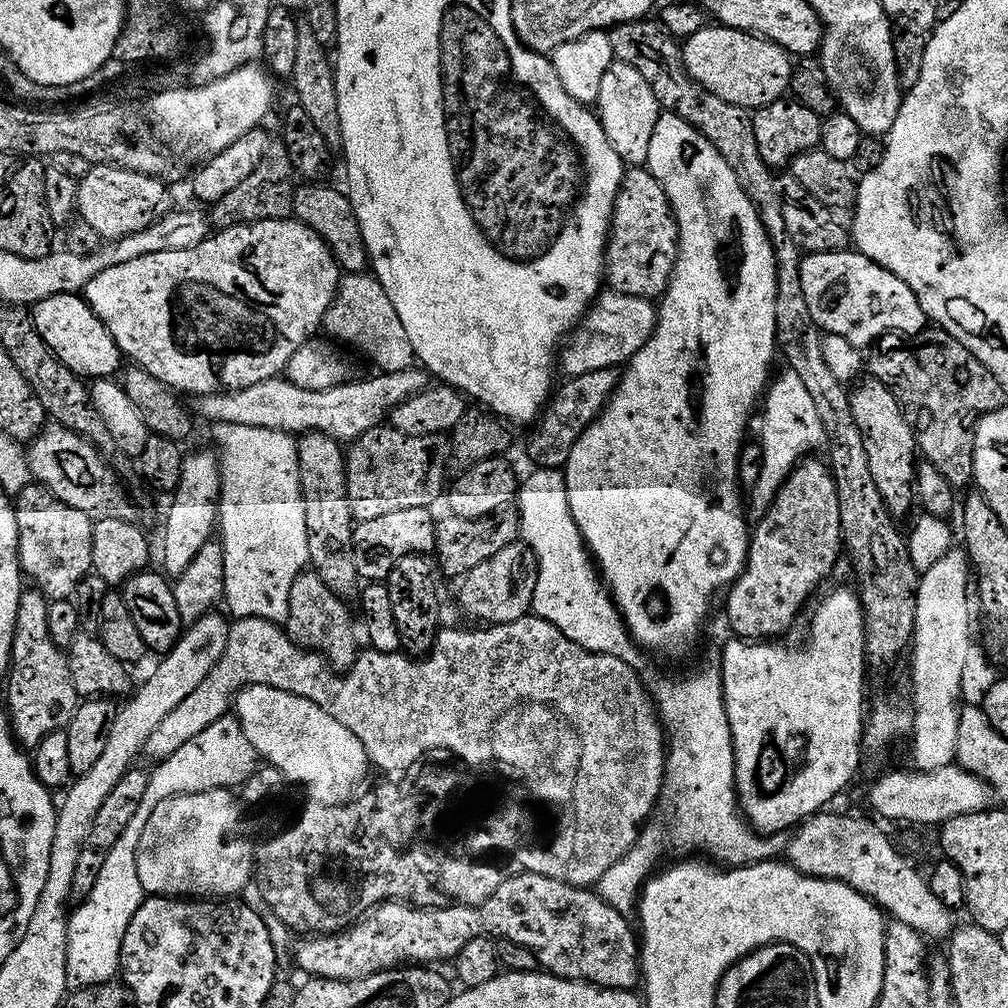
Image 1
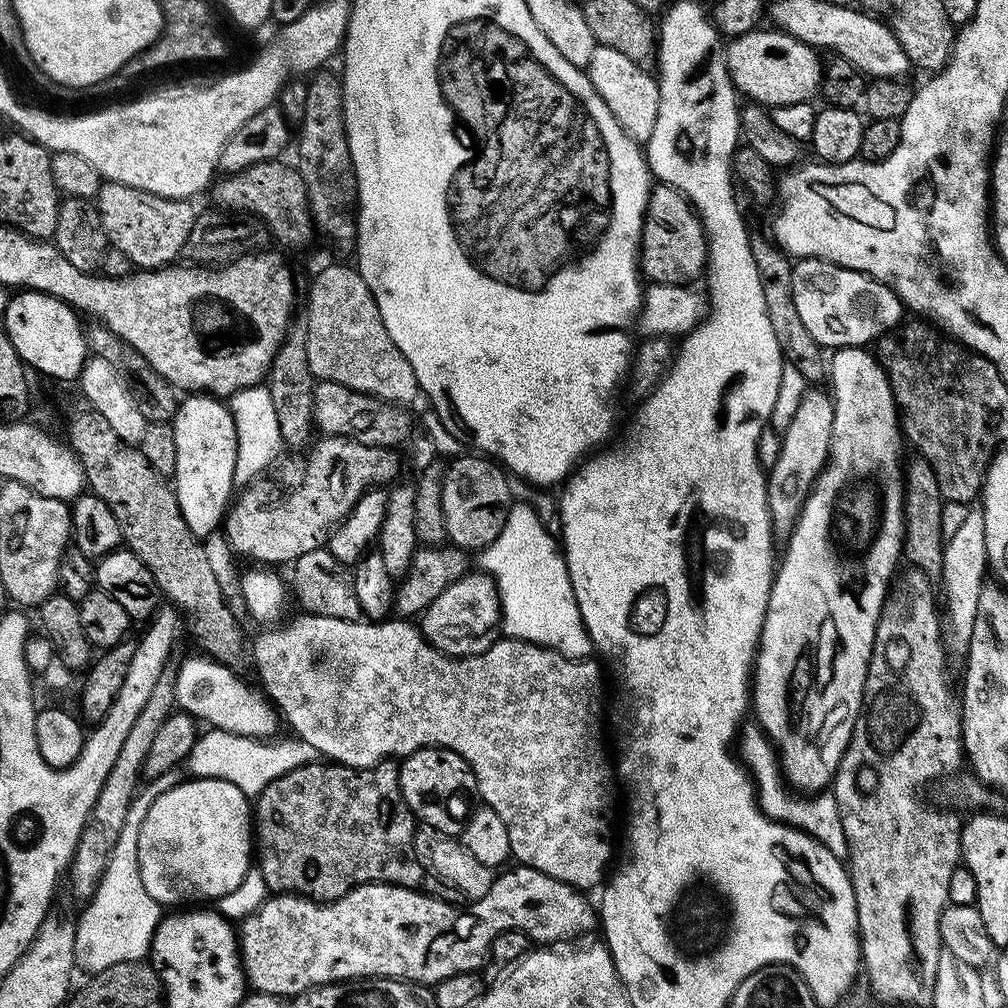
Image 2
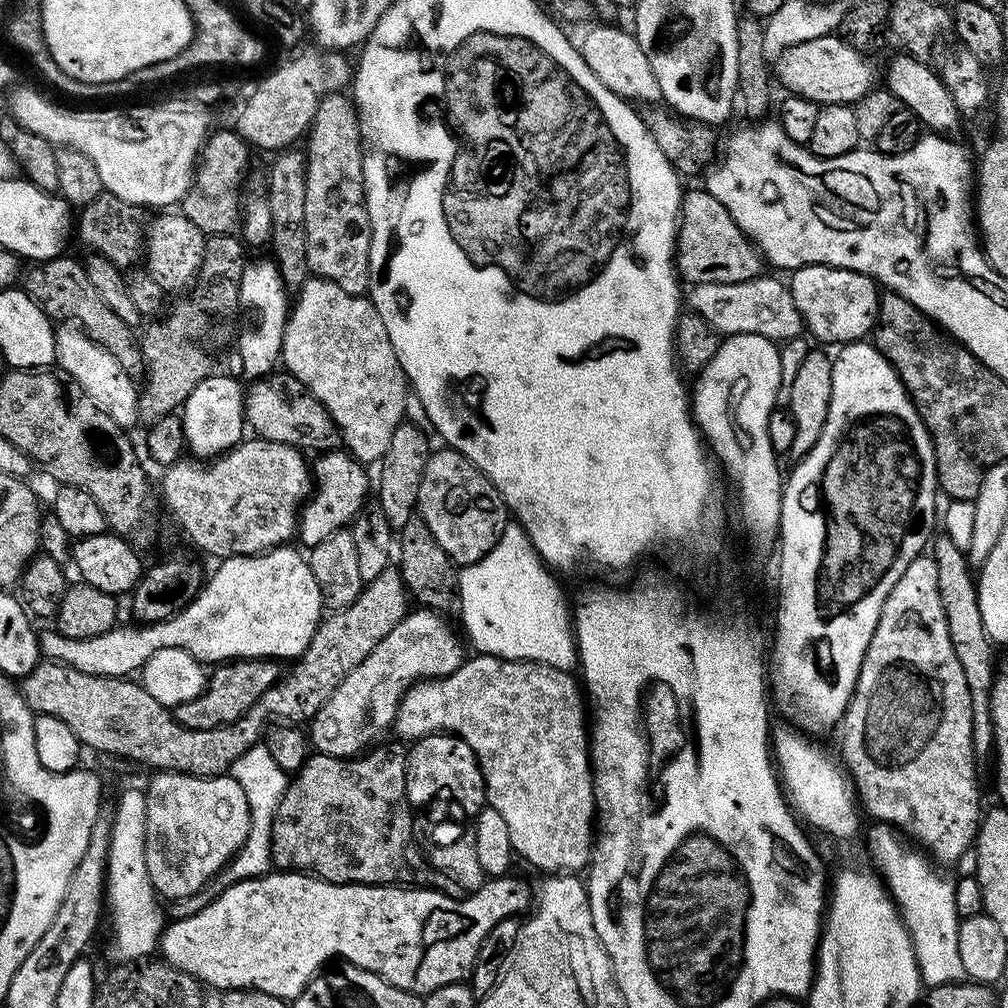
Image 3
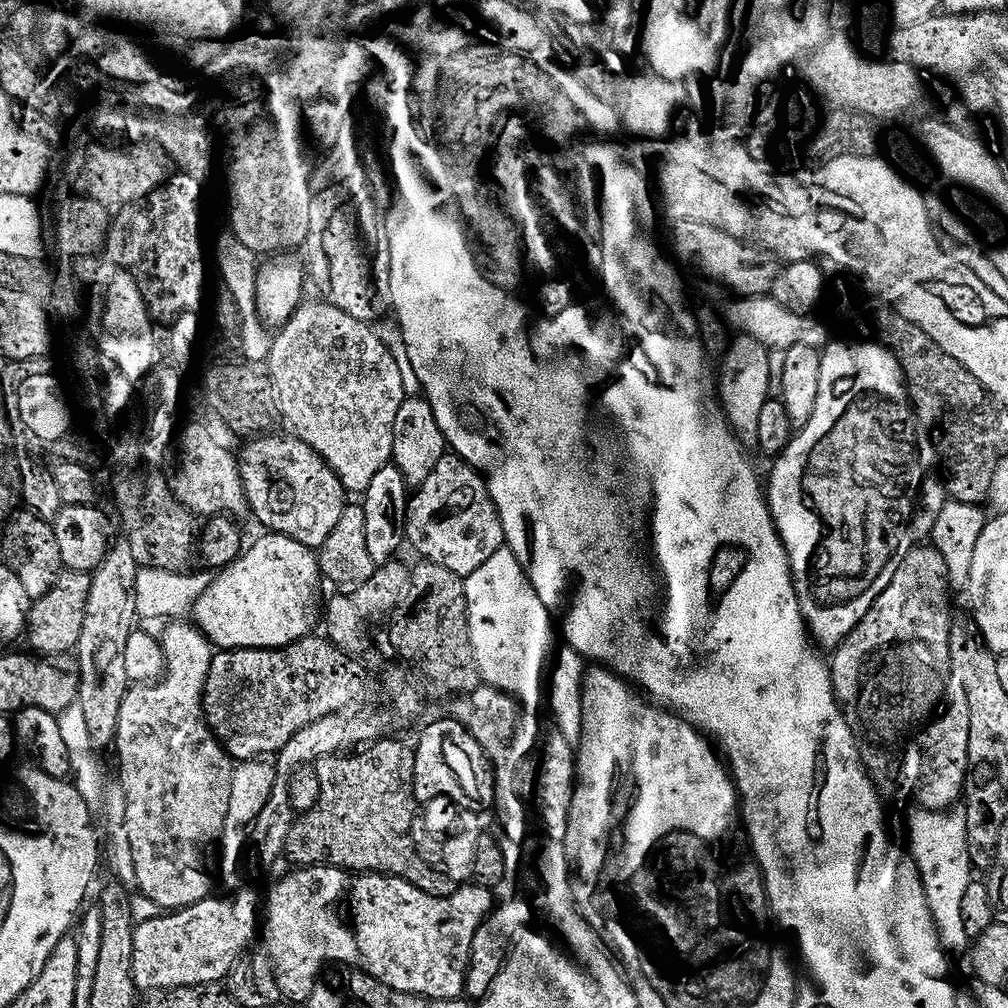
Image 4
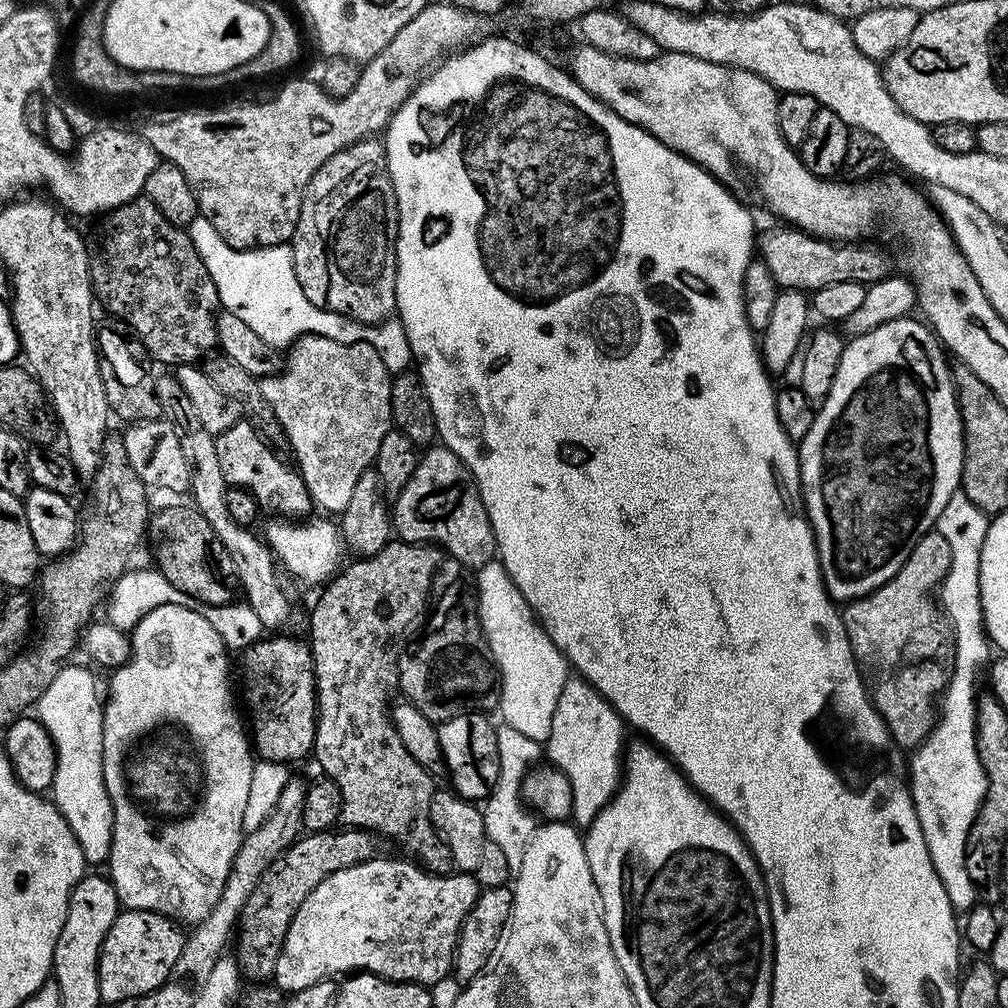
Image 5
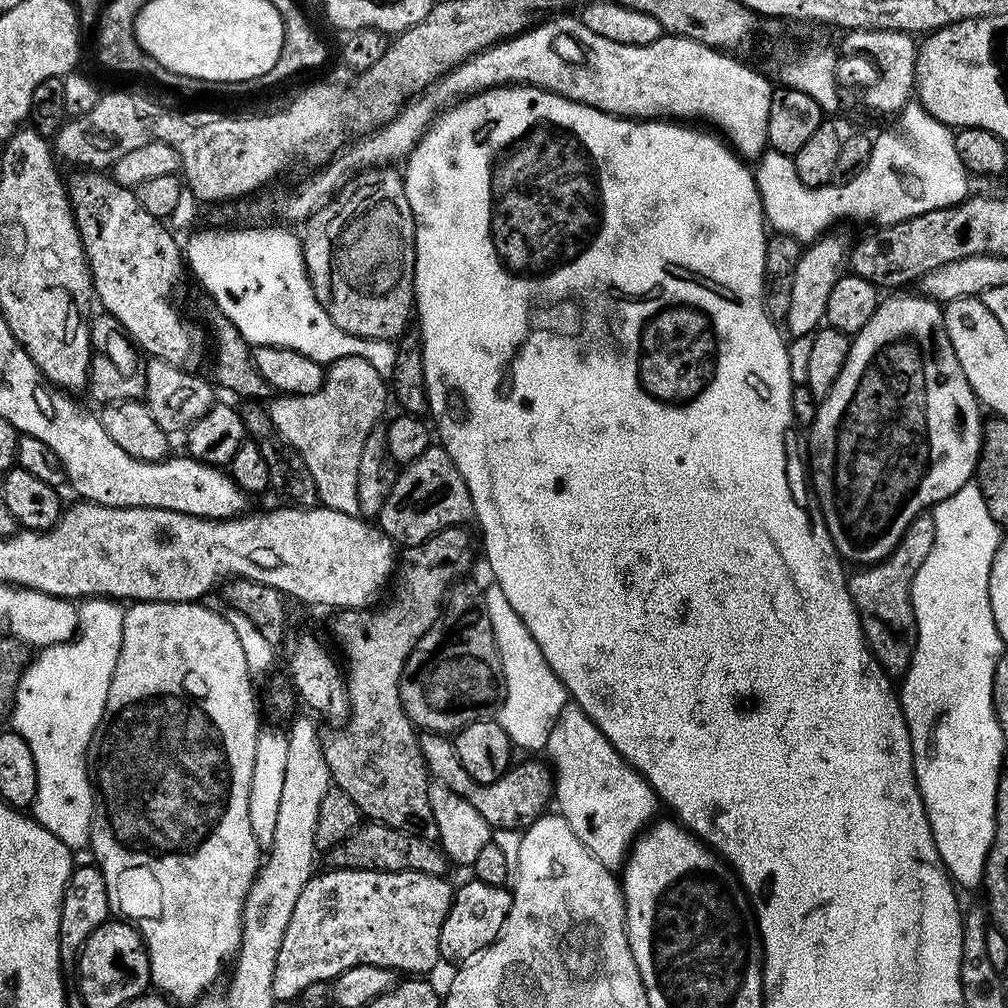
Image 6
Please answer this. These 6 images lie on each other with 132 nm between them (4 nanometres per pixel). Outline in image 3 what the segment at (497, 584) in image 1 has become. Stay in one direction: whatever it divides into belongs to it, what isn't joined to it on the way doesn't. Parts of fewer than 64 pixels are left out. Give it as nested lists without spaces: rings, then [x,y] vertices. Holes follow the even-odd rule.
[[[423,606],[409,611],[408,615],[402,618],[402,622],[398,622],[398,626],[394,626],[394,630],[390,630],[390,634],[386,634],[386,638],[382,638],[382,642],[378,642],[378,646],[374,646],[370,654],[366,654],[363,662],[354,666],[354,670],[350,670],[346,678],[342,678],[338,690],[330,694],[330,698],[310,721],[310,727],[312,727],[310,744],[316,752],[345,758],[355,758],[361,755],[369,745],[381,739],[379,736],[387,728],[389,731],[393,727],[396,709],[400,707],[400,699],[413,684],[425,678],[449,676],[464,664],[466,659],[464,646],[455,630],[440,616],[443,615],[439,611]]]

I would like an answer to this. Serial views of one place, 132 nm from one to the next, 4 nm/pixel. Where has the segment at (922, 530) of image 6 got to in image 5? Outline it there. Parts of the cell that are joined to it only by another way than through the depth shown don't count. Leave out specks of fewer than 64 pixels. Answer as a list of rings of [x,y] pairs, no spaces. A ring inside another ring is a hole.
[[[933,530],[918,541],[914,550],[910,550],[910,558],[906,558],[890,582],[869,596],[845,603],[842,608],[844,629],[860,676],[864,679],[864,687],[868,689],[872,705],[886,722],[893,740],[904,750],[915,749],[932,732],[932,725],[936,723],[938,715],[938,694],[943,693],[952,676],[956,638],[952,634],[952,625],[933,596],[949,570],[950,542],[946,542],[939,530]]]

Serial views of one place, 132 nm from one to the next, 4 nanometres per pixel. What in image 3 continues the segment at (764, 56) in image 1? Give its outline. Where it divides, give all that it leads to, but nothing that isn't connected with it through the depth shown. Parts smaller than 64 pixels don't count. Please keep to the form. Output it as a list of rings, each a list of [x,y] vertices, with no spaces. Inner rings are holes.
[[[829,34],[826,36],[814,38],[812,41],[800,42],[798,45],[790,45],[788,48],[781,51],[780,55],[775,57],[774,64],[776,64],[776,72],[774,68],[774,76],[780,79],[780,84],[793,96],[801,96],[802,98],[806,98],[807,100],[813,100],[816,104],[821,106],[826,104],[851,104],[855,105],[857,103],[856,100],[860,100],[863,98],[864,95],[867,94],[868,91],[872,88],[872,83],[876,80],[876,72],[872,69],[872,64],[870,61],[867,60],[865,53],[861,51],[859,48],[852,47],[851,44],[848,43],[847,40],[841,38],[839,35],[836,34]]]

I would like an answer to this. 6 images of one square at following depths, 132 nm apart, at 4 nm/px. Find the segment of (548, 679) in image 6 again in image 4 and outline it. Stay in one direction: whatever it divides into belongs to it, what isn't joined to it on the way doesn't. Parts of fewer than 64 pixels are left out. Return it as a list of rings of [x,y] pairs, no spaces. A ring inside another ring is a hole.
[[[502,546],[498,550],[494,550],[494,554],[490,554],[490,558],[486,558],[486,562],[482,562],[482,566],[478,566],[478,570],[474,570],[470,575],[463,577],[464,593],[466,594],[466,606],[468,607],[468,625],[470,626],[470,646],[474,646],[474,658],[478,658],[478,666],[480,667],[480,675],[487,683],[493,687],[501,688],[505,692],[511,694],[520,704],[528,710],[536,710],[540,704],[540,699],[545,699],[546,684],[544,688],[544,671],[546,673],[550,668],[550,661],[554,656],[554,646],[552,648],[552,628],[554,632],[554,620],[550,615],[548,608],[542,602],[542,598],[538,598],[538,594],[534,590],[534,586],[530,586],[530,582],[526,578],[526,574],[522,570],[522,566],[518,562],[518,558],[514,558],[514,554],[506,546]]]

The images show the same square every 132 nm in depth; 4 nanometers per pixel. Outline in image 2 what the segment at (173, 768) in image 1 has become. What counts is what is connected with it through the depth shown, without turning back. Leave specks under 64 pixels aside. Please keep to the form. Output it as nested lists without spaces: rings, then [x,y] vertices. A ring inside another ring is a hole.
[[[163,779],[147,781],[132,799],[126,814],[126,826],[122,826],[122,834],[118,834],[118,842],[110,854],[110,862],[106,862],[106,870],[96,892],[83,905],[84,913],[80,920],[75,921],[74,958],[79,971],[95,974],[118,962],[144,960],[149,955],[154,930],[162,919],[162,905],[146,894],[142,874],[138,874],[138,830],[142,826],[142,818],[146,818],[146,810],[150,810],[154,798],[158,798],[165,787]]]

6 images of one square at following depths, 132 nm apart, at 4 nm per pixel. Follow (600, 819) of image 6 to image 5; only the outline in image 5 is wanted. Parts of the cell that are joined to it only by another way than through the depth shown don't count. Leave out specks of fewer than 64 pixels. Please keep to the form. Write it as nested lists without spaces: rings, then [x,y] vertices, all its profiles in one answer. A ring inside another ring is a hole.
[[[578,674],[563,684],[554,708],[550,738],[546,742],[546,756],[571,784],[573,821],[586,828],[594,817],[615,796],[622,782],[622,753],[626,726],[604,696]]]

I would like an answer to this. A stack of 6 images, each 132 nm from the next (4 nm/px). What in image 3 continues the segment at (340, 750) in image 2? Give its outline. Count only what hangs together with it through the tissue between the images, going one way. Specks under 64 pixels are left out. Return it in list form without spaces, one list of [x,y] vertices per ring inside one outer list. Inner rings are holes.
[[[476,654],[473,657],[473,660],[472,657],[465,659],[464,664],[449,676],[425,678],[413,684],[404,693],[403,698],[400,699],[400,707],[396,709],[394,732],[397,732],[400,736],[412,736],[411,738],[435,736],[444,733],[462,738],[466,742],[466,746],[470,746],[470,750],[474,750],[474,754],[478,758],[478,766],[484,775],[487,803],[494,810],[498,810],[498,814],[502,814],[503,820],[506,821],[506,827],[510,829],[513,853],[519,859],[521,856],[526,863],[541,868],[541,873],[544,874],[576,874],[587,869],[592,859],[594,817],[597,815],[597,810],[596,790],[592,779],[592,761],[590,759],[590,728],[586,720],[584,724],[586,696],[581,685],[578,680],[578,685],[576,685],[576,680],[572,677],[573,673],[571,671],[546,666],[545,664],[535,664],[533,660],[503,660],[500,656],[485,656],[483,654]]]

